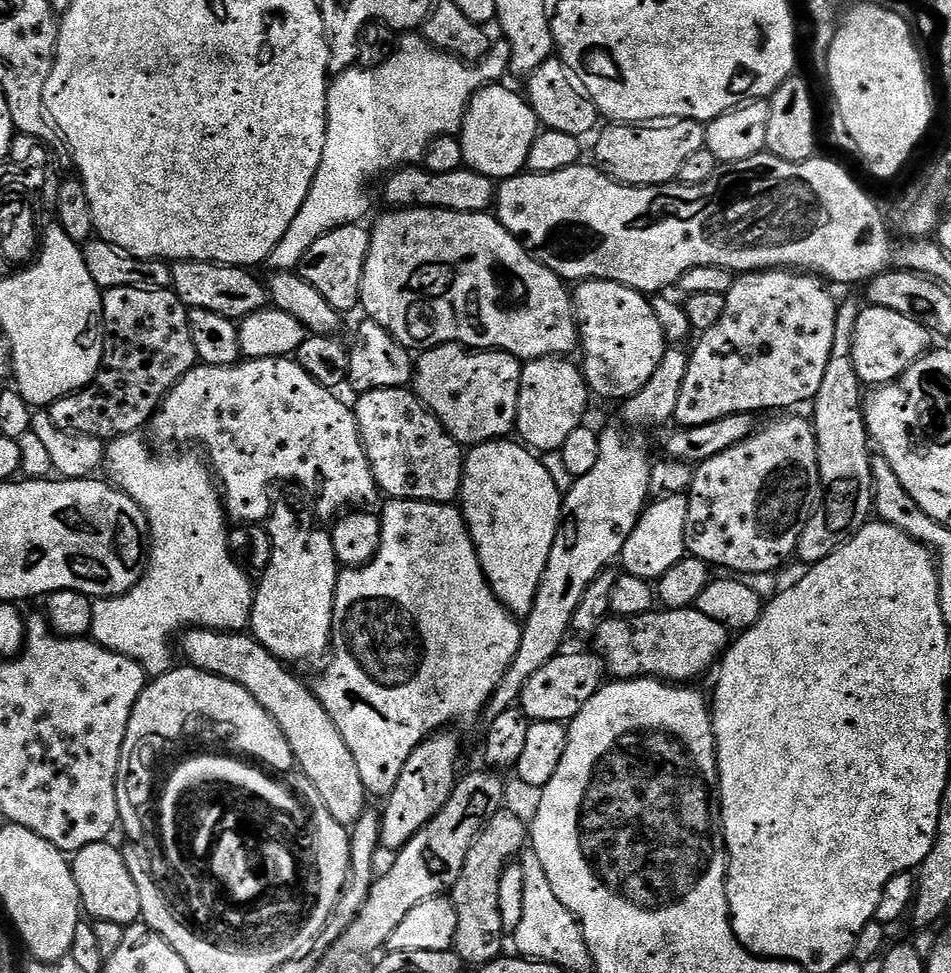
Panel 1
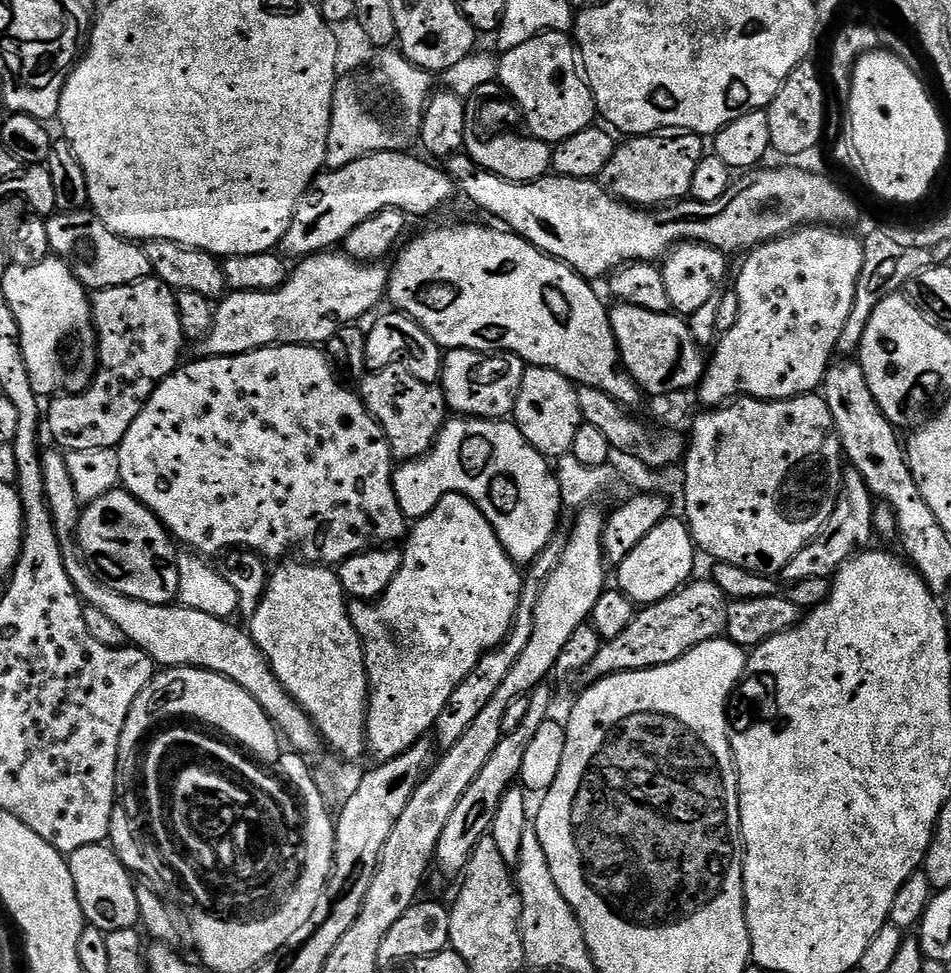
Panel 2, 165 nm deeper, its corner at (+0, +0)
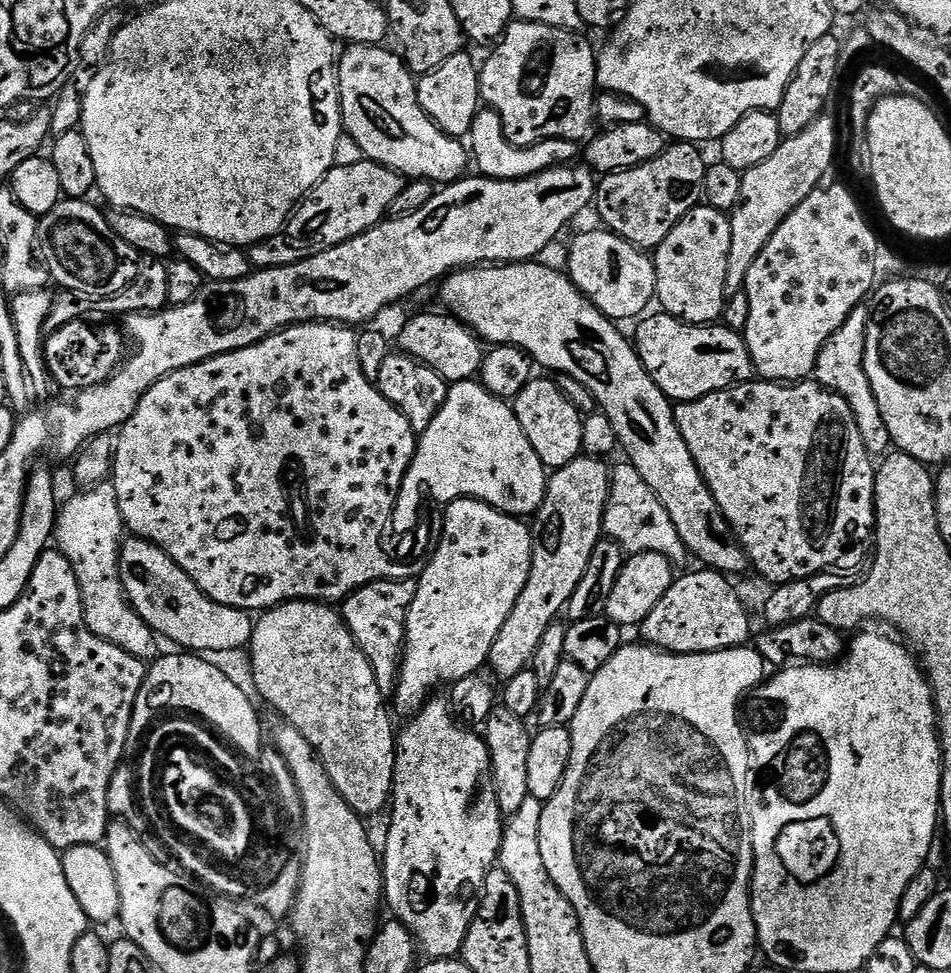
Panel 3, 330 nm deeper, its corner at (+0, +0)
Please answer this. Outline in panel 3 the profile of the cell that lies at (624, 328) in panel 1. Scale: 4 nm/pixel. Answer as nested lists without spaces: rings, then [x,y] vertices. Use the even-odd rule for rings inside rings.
[[[667,314],[652,315],[645,315],[635,325],[634,347],[642,366],[646,366],[658,390],[662,390],[669,400],[697,400],[733,384],[749,383],[756,376],[750,350],[741,333],[725,328],[720,322],[705,326],[688,324]]]

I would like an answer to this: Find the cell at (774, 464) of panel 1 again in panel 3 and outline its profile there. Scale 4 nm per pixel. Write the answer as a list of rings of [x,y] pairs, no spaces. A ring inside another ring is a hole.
[[[753,379],[746,384],[733,384],[720,392],[711,392],[697,400],[685,400],[674,408],[678,430],[710,490],[714,494],[714,502],[722,510],[726,522],[732,527],[732,533],[739,540],[748,556],[749,565],[760,576],[769,580],[769,585],[788,584],[792,580],[805,580],[817,576],[819,572],[835,569],[835,564],[844,556],[847,548],[855,544],[864,544],[873,539],[876,531],[876,470],[873,453],[868,451],[866,442],[862,442],[862,433],[858,430],[858,422],[854,422],[854,410],[836,392],[824,388],[815,382],[793,382],[782,384],[770,380]]]

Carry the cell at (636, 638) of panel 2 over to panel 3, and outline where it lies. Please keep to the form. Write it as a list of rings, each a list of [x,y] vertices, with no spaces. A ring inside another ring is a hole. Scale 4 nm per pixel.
[[[711,570],[700,571],[704,572],[692,572],[681,580],[680,577],[673,579],[670,590],[662,594],[662,602],[658,602],[644,623],[639,625],[638,632],[644,635],[641,636],[643,643],[678,656],[743,648],[749,643],[753,635],[752,620],[739,594],[732,589],[728,581],[731,579]]]

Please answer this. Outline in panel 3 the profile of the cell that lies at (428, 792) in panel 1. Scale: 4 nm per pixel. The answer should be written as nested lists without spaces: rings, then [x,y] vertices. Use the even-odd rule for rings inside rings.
[[[579,455],[566,466],[555,469],[549,475],[548,489],[544,491],[542,506],[534,513],[532,529],[532,565],[526,578],[526,586],[522,594],[518,594],[518,602],[514,602],[514,610],[510,610],[510,618],[502,622],[502,630],[498,630],[498,638],[494,638],[494,646],[490,646],[487,667],[492,668],[500,682],[514,678],[514,674],[529,671],[534,650],[542,642],[542,634],[548,627],[561,619],[567,609],[574,590],[578,590],[578,582],[582,582],[582,574],[586,574],[586,565],[590,562],[590,554],[594,546],[602,538],[604,527],[604,501],[608,499],[610,468],[603,459],[595,456]]]

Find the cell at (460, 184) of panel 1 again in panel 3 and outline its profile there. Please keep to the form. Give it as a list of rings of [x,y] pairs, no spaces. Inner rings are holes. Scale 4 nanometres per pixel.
[[[362,158],[354,166],[333,166],[312,189],[310,195],[288,217],[283,232],[271,236],[261,244],[247,249],[253,269],[282,268],[317,256],[327,248],[336,248],[342,242],[375,228],[389,215],[392,203],[402,194],[405,177],[386,166]]]

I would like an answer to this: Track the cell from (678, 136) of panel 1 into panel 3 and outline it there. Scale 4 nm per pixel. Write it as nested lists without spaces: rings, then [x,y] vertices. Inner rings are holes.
[[[672,142],[665,147],[658,158],[654,158],[645,164],[639,164],[636,168],[622,170],[621,172],[609,172],[597,183],[594,197],[594,212],[604,219],[603,227],[609,232],[616,233],[626,242],[630,242],[641,250],[655,250],[661,242],[674,230],[674,226],[683,216],[697,207],[704,200],[704,169],[706,159],[699,152],[697,145],[692,142]]]

